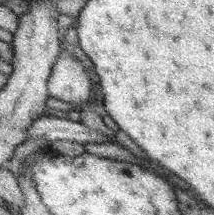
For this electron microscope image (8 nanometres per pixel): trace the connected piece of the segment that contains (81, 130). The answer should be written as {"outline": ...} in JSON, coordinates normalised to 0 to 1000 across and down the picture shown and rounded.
{"outline":[[[210,530],[126,605],[131,647],[178,633],[229,656],[336,651],[379,670],[509,670],[523,651],[467,605],[435,605],[383,563],[350,567]]]}

